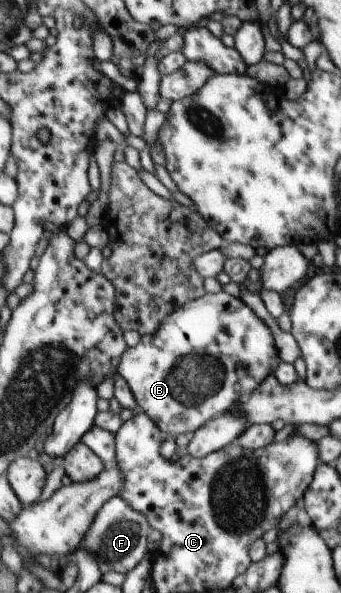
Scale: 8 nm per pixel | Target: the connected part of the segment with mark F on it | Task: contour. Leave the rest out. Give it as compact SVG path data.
M117 496L111 498L97 512L93 524L86 531L85 538L82 539L82 548L85 549L95 561L100 573L116 572L125 574L131 571L143 558L145 558L145 544L147 544L147 534L151 530L146 516L136 511L127 500Z

